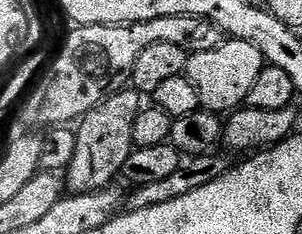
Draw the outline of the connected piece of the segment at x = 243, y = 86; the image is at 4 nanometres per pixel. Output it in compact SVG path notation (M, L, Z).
M228 39L221 41L214 49L206 49L206 53L191 53L188 57L186 72L190 85L198 92L198 101L205 111L231 113L247 104L248 94L258 81L258 73L265 66L264 55L250 41Z

